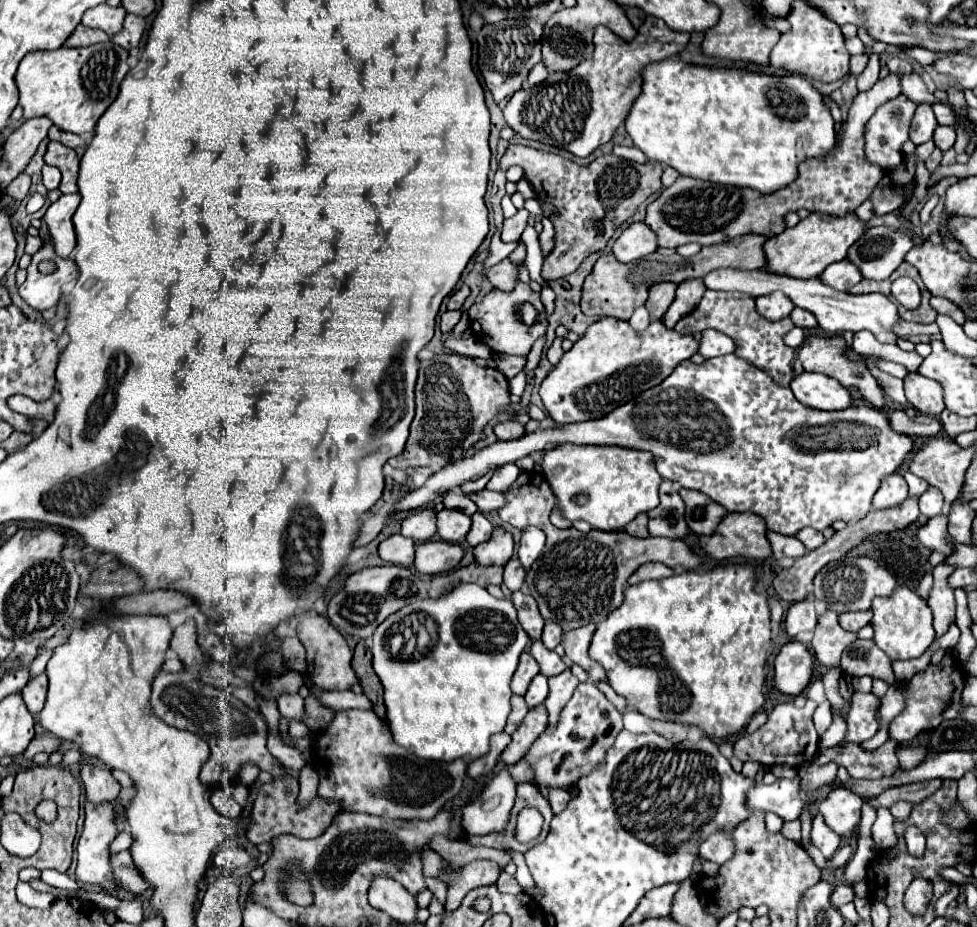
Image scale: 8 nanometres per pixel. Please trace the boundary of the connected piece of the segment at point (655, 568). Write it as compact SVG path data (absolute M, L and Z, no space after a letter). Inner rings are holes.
M647 563L647 565L641 565L631 577L629 577L629 585L635 585L639 581L645 581L645 579L663 579L663 577L669 577L673 573L671 567L663 565L663 563Z

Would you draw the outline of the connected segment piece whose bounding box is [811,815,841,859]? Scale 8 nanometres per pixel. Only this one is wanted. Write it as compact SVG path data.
M817 815L817 817L813 819L811 841L813 841L813 845L815 845L827 859L831 859L833 853L837 851L839 843L841 843L841 837L839 837L837 833L833 833L833 831L825 825L825 821L823 821L821 815Z

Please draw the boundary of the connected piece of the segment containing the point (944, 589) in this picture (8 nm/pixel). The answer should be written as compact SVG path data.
M939 563L933 569L935 585L929 595L927 605L933 611L937 635L943 635L949 629L949 625L955 621L955 595L953 595L953 587L947 581L953 571L955 571L955 567L947 565L947 563Z

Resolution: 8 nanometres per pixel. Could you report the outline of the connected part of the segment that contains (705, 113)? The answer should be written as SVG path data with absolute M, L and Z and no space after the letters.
M681 59L649 63L641 73L641 93L633 101L625 129L647 159L667 163L681 175L771 193L793 183L801 161L823 157L837 143L835 121L823 95L801 75L777 77L733 67L701 67Z

